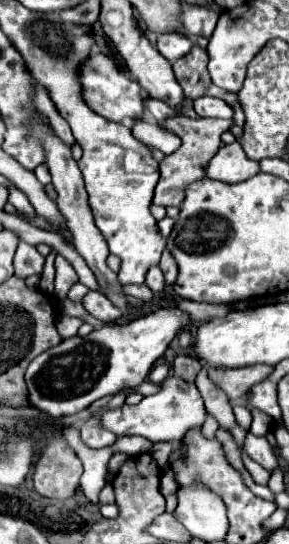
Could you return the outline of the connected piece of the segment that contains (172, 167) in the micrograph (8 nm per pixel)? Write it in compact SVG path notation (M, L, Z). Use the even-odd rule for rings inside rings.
M175 116L169 118L169 122L163 124L163 128L173 132L183 140L181 148L175 150L173 154L165 156L159 162L159 172L161 178L155 186L155 196L153 196L153 204L157 206L179 206L185 198L185 188L187 184L201 180L203 178L203 166L207 166L209 158L215 156L215 152L221 146L219 136L231 126L231 120L215 120L215 118L187 118L187 116Z

